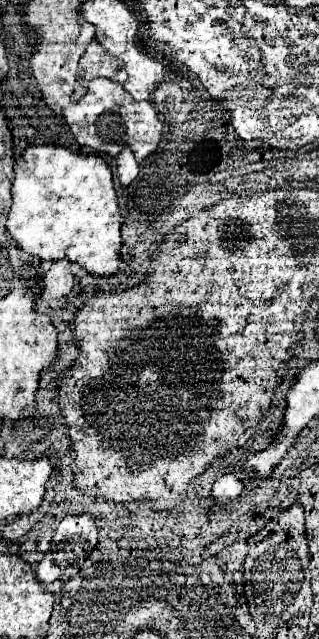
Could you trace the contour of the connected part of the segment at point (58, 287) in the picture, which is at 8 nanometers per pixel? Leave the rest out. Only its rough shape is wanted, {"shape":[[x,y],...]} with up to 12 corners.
{"shape":[[68,260],[52,262],[40,300],[66,296],[74,276]]}

